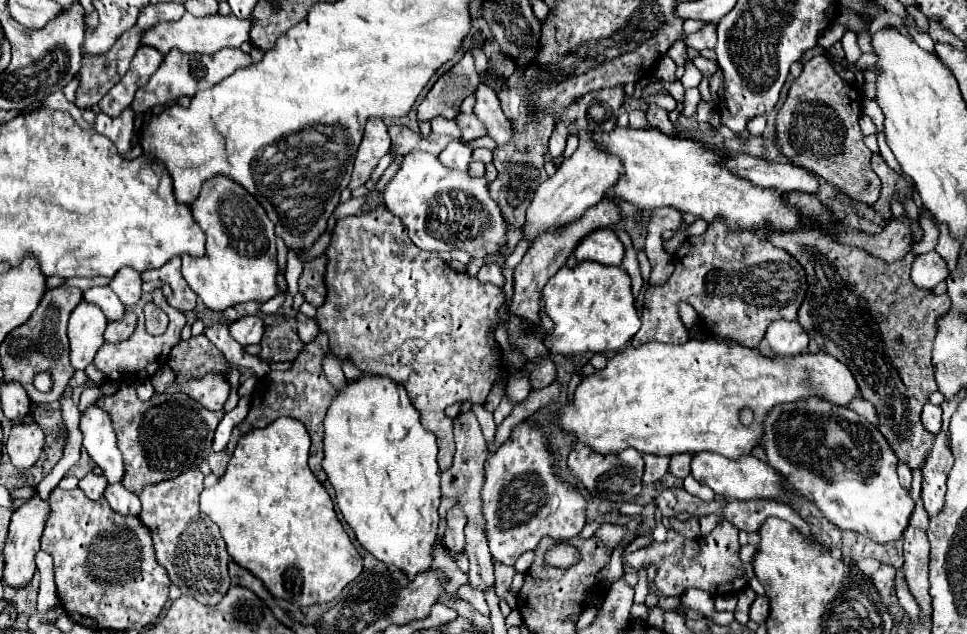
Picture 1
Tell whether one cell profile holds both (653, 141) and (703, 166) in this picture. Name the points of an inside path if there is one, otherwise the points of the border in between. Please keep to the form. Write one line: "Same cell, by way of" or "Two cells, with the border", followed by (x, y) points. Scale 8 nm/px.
Same cell, by way of (678, 154)

